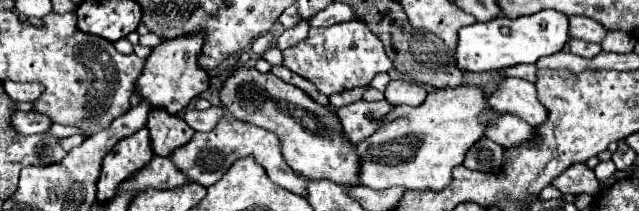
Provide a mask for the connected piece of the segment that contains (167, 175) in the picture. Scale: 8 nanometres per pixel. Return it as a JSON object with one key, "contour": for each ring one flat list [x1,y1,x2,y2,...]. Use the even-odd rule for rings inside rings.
{"contour":[[155,155,149,165,119,183,117,195,145,189,175,189,183,183,189,183,189,179,183,177,167,157]]}

